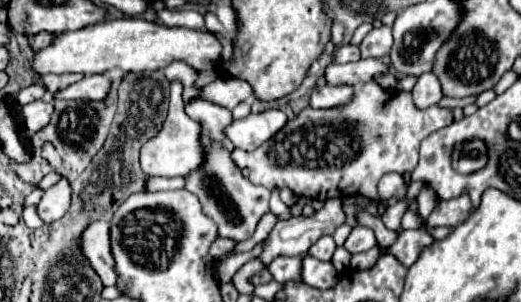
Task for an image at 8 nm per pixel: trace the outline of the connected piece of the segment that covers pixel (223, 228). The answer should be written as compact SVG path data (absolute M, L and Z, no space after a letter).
M172 62L164 68L164 74L170 82L178 80L184 86L182 98L184 98L184 110L186 114L202 124L202 142L206 148L206 162L186 176L186 190L196 194L202 202L204 212L218 224L218 236L224 238L234 238L234 240L248 240L254 234L254 228L260 220L262 214L268 212L268 200L270 200L270 190L264 186L252 184L248 178L242 176L240 168L234 166L230 160L230 150L234 148L230 140L224 136L224 128L232 122L232 112L228 108L222 108L218 104L210 104L208 100L202 100L198 92L202 92L200 86L196 86L198 72L190 68L186 62Z

